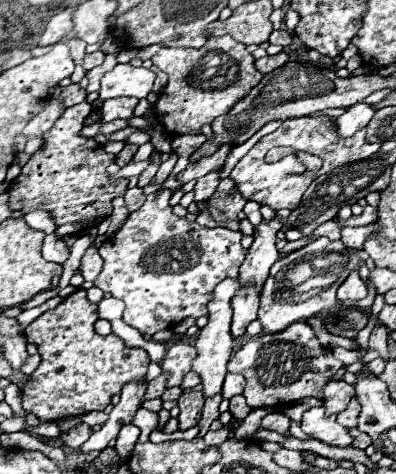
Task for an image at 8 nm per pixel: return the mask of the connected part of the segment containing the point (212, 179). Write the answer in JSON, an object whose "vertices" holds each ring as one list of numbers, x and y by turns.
{"vertices":[[211,171,211,173,207,173,205,177,197,179,195,189,193,189,193,193,195,193,195,203,205,203,205,201,209,201,211,195,215,193,219,181,221,181,219,171]]}

